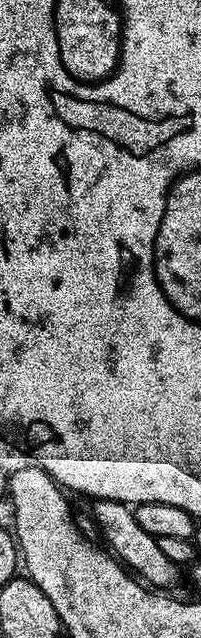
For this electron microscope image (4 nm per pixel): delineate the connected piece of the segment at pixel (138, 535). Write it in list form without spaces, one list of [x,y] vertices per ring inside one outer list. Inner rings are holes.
[[[95,500],[91,516],[99,523],[102,543],[113,553],[120,564],[126,566],[144,585],[155,590],[175,590],[179,584],[180,565],[175,564],[158,546],[153,534],[147,533],[137,523],[134,511],[116,500]]]

